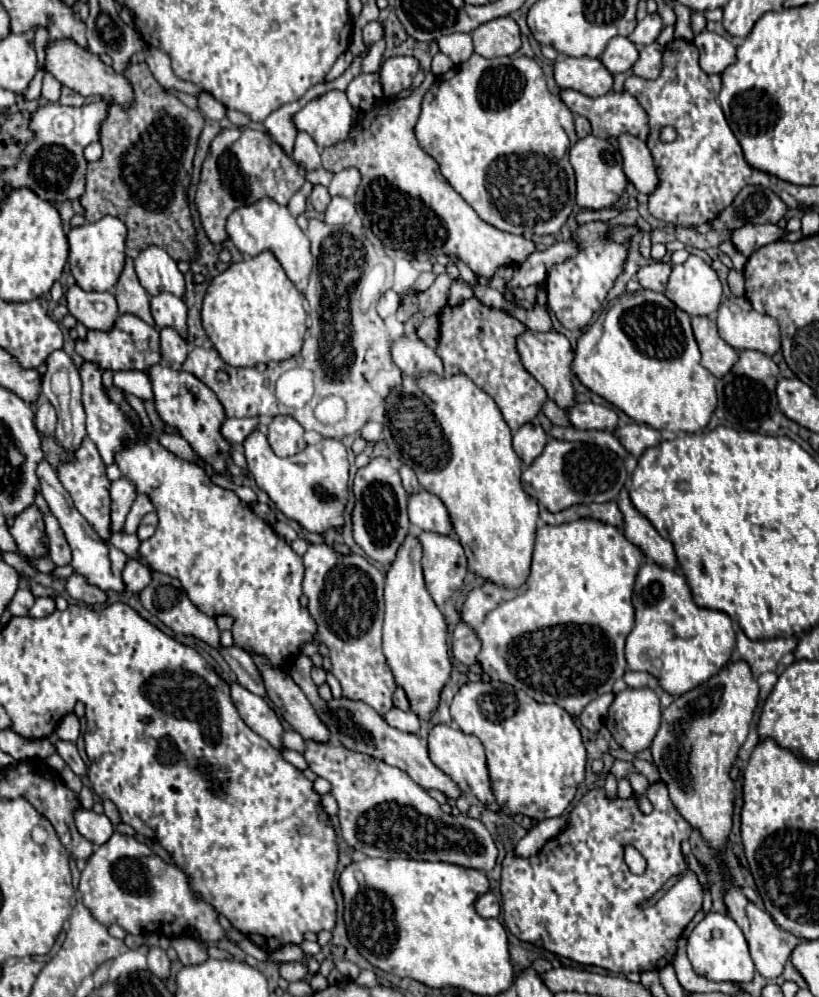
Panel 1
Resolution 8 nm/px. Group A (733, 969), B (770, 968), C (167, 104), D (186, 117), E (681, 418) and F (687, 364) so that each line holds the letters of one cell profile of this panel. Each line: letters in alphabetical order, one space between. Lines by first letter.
A
B
C D
E F

